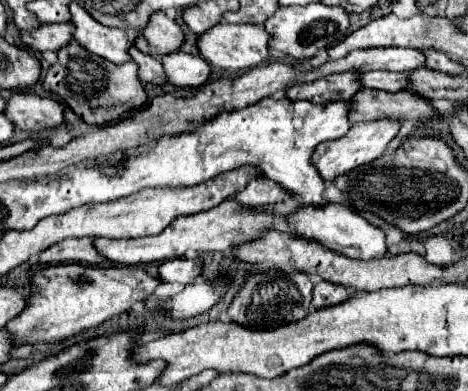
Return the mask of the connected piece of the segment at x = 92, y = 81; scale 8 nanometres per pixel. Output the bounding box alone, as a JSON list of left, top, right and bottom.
[43,40,147,124]

